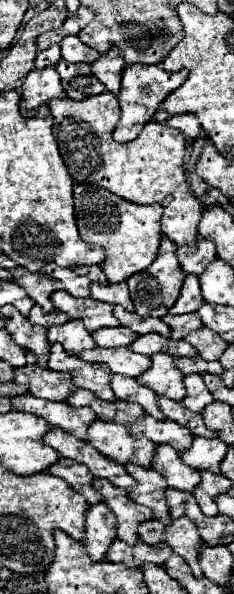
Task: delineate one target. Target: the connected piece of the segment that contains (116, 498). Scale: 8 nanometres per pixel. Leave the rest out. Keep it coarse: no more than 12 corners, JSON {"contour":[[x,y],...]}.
{"contour":[[95,479],[95,489],[117,515],[119,539],[135,545],[137,527],[153,511],[127,491]]}

